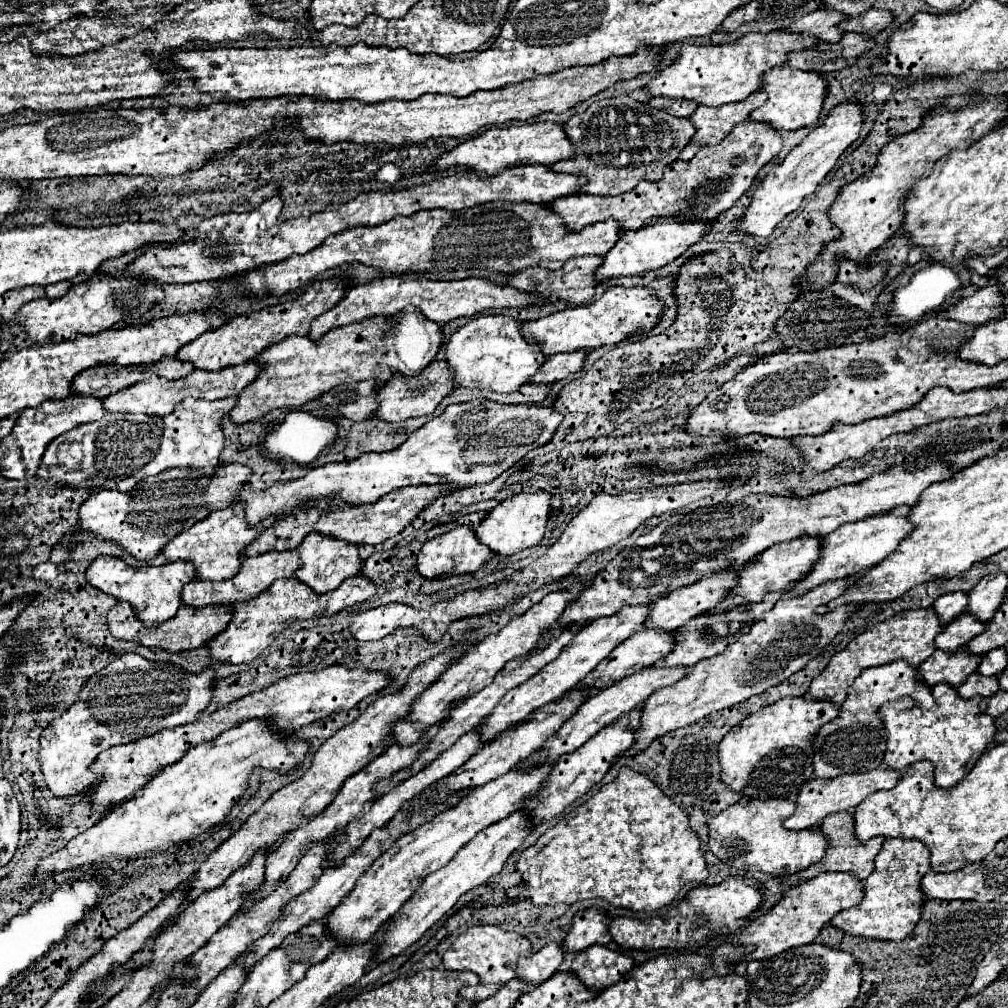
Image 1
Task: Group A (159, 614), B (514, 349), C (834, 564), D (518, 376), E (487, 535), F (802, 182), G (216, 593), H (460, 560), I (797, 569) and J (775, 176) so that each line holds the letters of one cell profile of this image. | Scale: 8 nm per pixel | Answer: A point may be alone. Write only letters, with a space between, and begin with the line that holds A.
A
B D
C
E
F J
G
H
I

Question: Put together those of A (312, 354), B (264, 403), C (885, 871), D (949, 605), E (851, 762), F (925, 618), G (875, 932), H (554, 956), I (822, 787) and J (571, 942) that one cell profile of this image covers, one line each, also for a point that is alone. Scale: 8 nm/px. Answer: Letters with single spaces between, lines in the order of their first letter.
A B
C G
D
E
F
H
I
J

